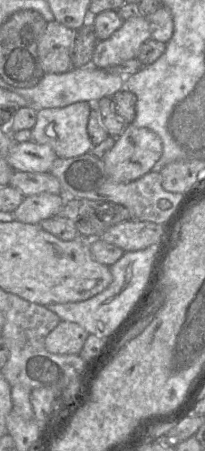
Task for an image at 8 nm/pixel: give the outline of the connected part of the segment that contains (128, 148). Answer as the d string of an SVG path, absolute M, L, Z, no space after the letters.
M127 124L102 160L114 181L127 183L152 171L162 152L162 141L155 132Z

